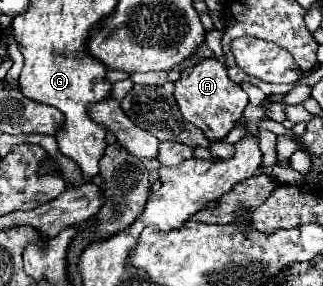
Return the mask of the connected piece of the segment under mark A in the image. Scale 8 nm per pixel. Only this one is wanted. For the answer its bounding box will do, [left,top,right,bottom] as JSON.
[174,58,248,140]

